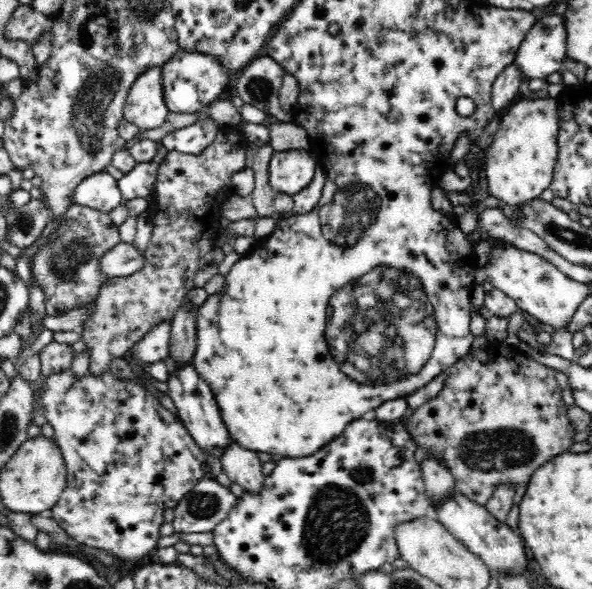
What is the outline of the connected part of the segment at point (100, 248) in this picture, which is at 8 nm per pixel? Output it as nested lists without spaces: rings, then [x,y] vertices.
[[[73,205],[68,209],[66,221],[59,225],[58,241],[51,244],[49,237],[40,251],[31,259],[32,277],[37,278],[47,296],[47,312],[59,315],[75,305],[89,305],[96,301],[100,285],[107,279],[98,268],[97,260],[105,249],[119,245],[119,227],[116,227],[107,212],[85,205]]]

